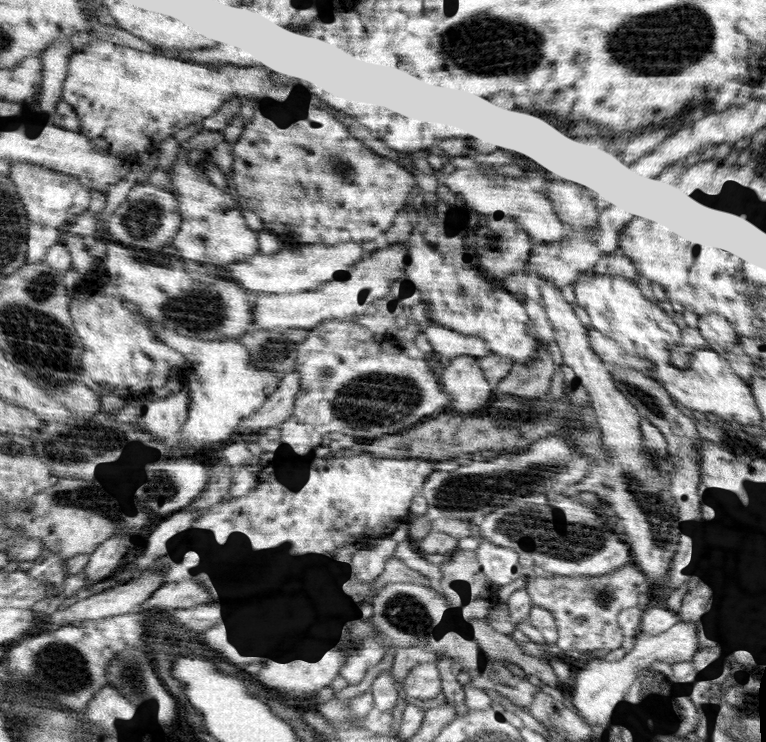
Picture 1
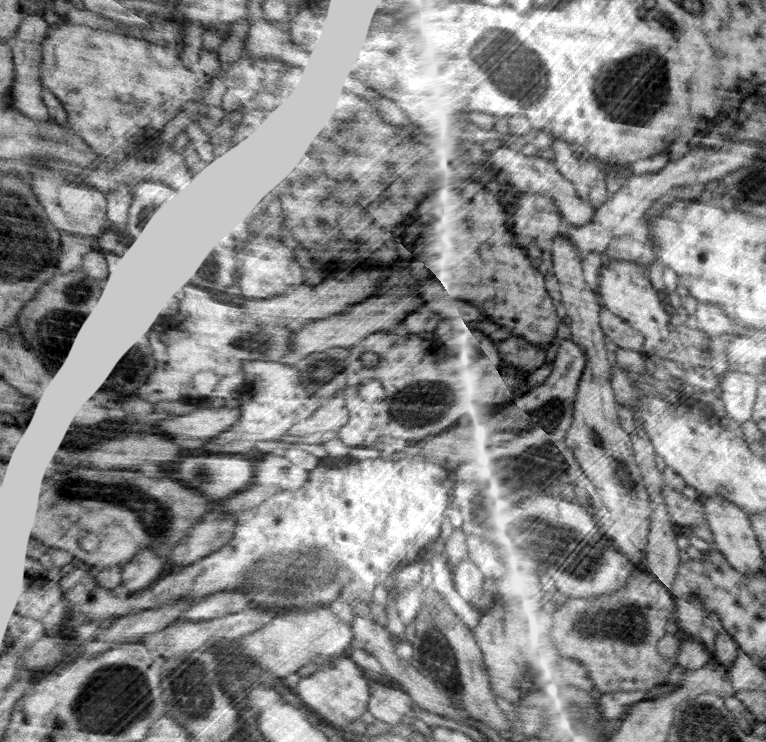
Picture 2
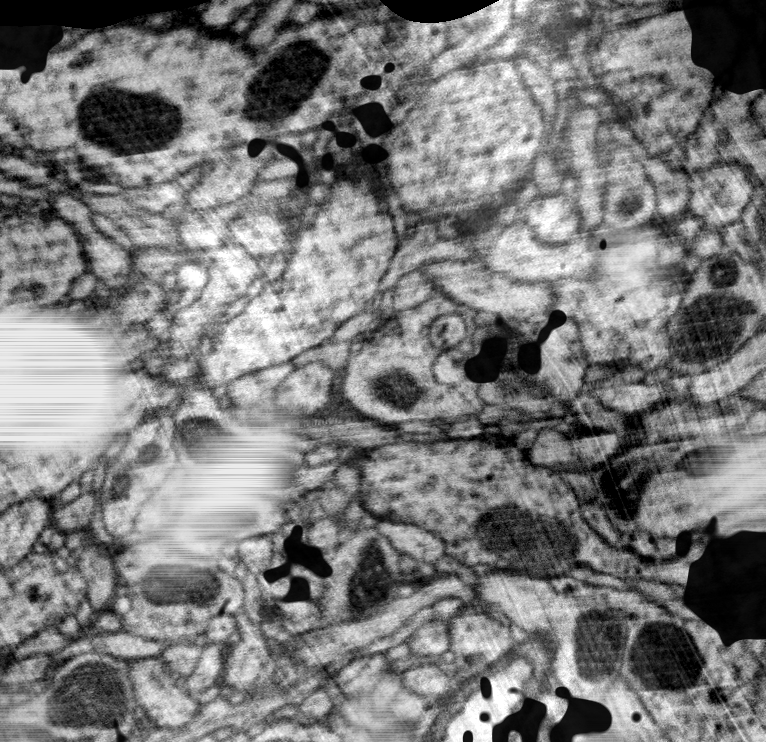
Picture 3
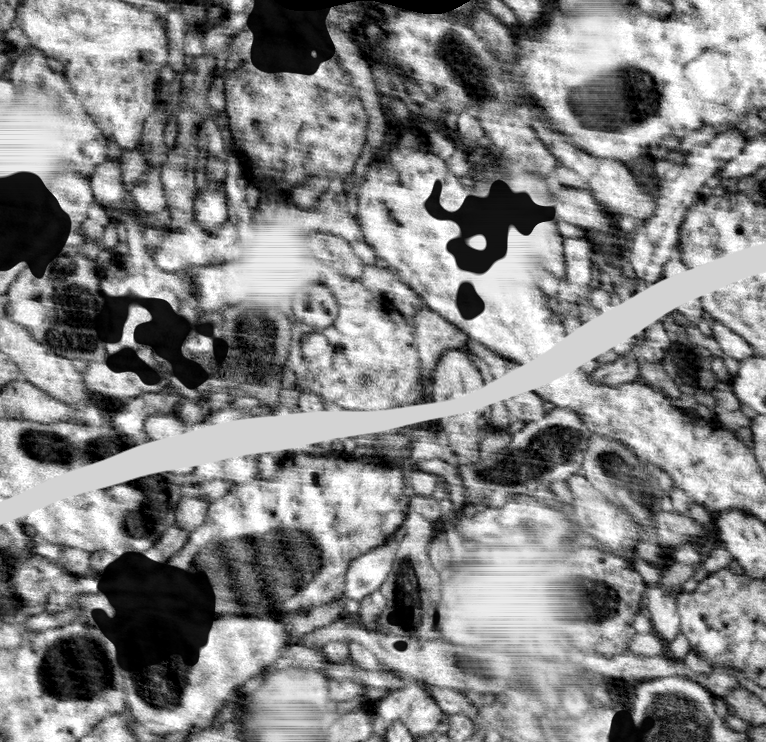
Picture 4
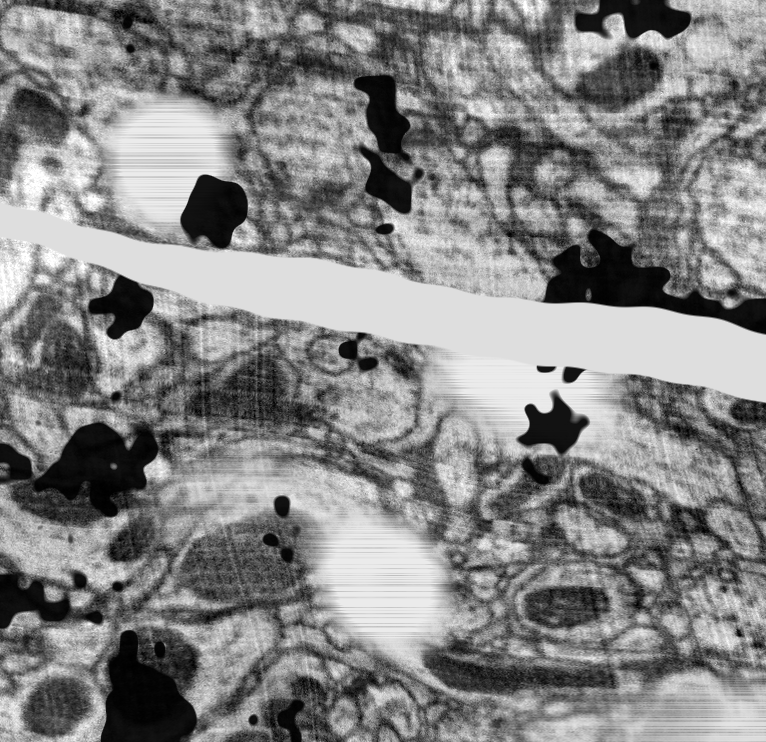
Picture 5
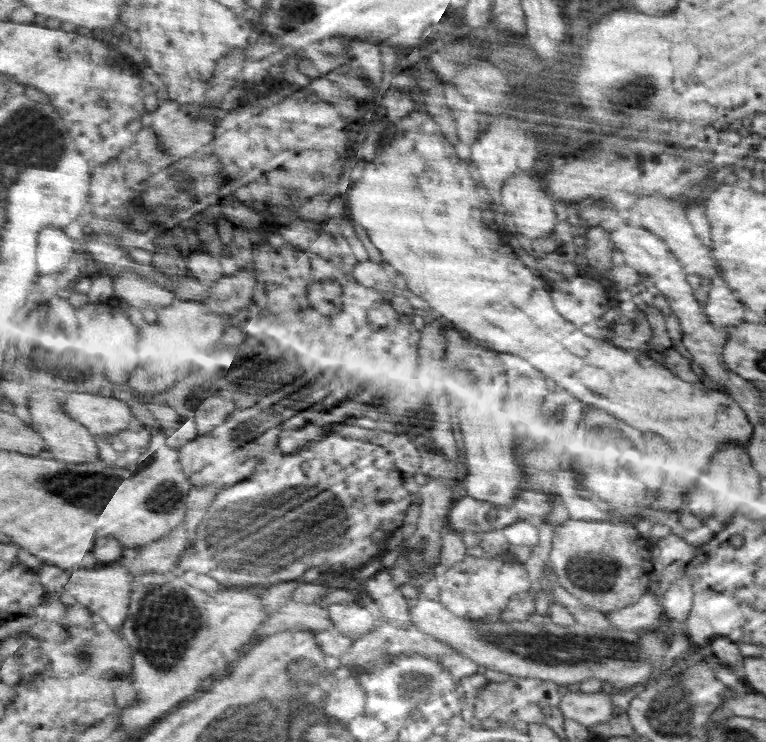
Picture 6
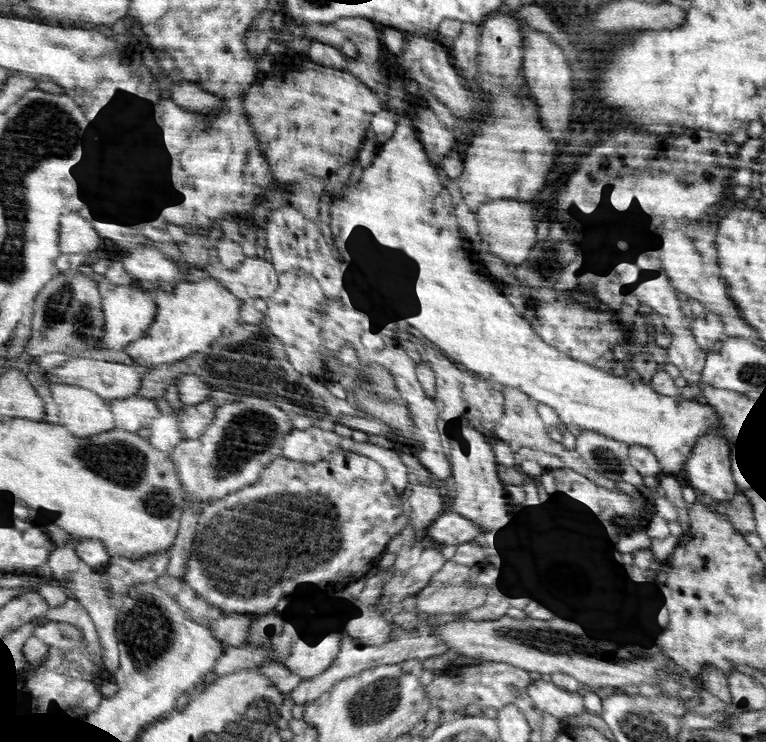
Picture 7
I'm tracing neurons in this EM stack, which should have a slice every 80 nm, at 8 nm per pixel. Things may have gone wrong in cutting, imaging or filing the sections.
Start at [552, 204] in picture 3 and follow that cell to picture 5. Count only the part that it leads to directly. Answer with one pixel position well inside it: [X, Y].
[243, 233]

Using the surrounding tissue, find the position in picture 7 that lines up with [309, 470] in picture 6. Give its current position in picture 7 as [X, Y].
[307, 477]

